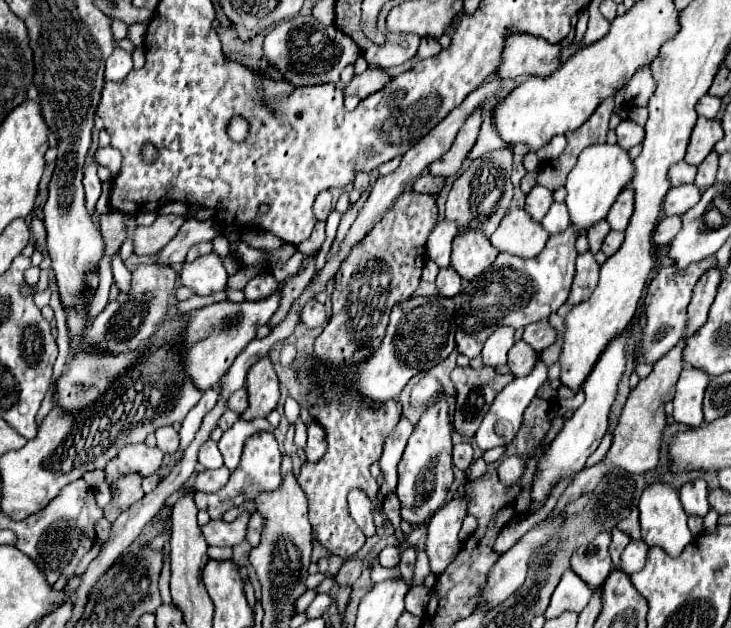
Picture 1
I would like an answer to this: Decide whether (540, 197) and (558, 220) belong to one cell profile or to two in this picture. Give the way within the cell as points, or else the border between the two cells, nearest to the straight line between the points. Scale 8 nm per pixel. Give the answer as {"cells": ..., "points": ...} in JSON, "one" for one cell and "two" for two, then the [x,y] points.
{"cells":"two","points":[[542,223],[544,216],[546,216],[548,210],[550,210],[552,204],[555,201]]}

